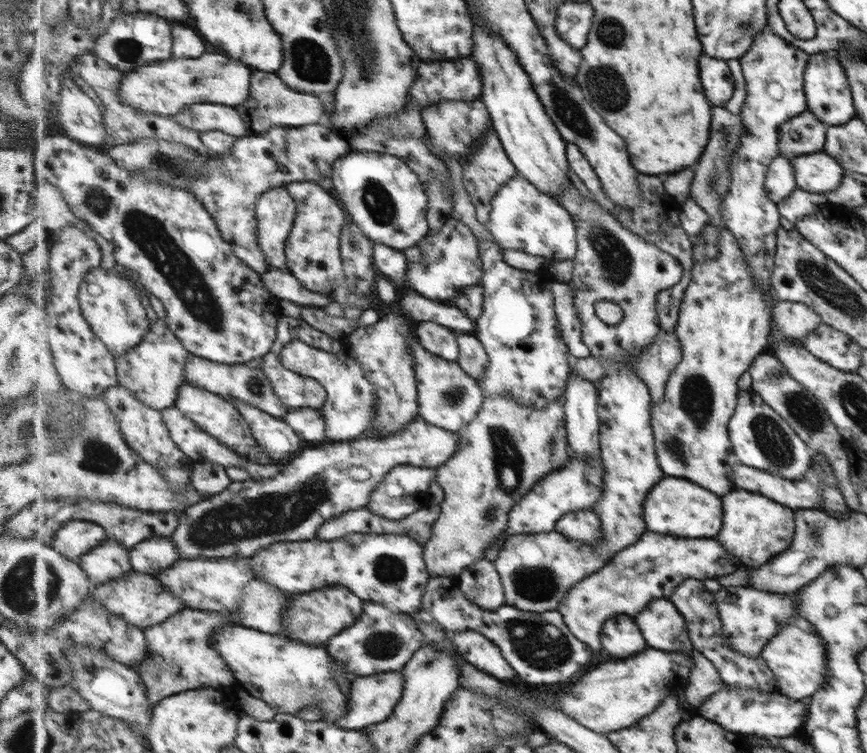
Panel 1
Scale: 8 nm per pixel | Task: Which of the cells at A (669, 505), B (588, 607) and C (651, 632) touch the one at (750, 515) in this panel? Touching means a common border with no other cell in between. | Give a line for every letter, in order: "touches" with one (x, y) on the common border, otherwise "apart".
A: touches (722, 515)
B: touches (728, 552)
C: apart

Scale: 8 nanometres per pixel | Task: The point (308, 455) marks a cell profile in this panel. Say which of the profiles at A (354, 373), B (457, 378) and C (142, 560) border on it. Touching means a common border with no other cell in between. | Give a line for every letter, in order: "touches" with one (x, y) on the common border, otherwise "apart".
A: touches (349, 439)
B: touches (438, 425)
C: touches (177, 546)

